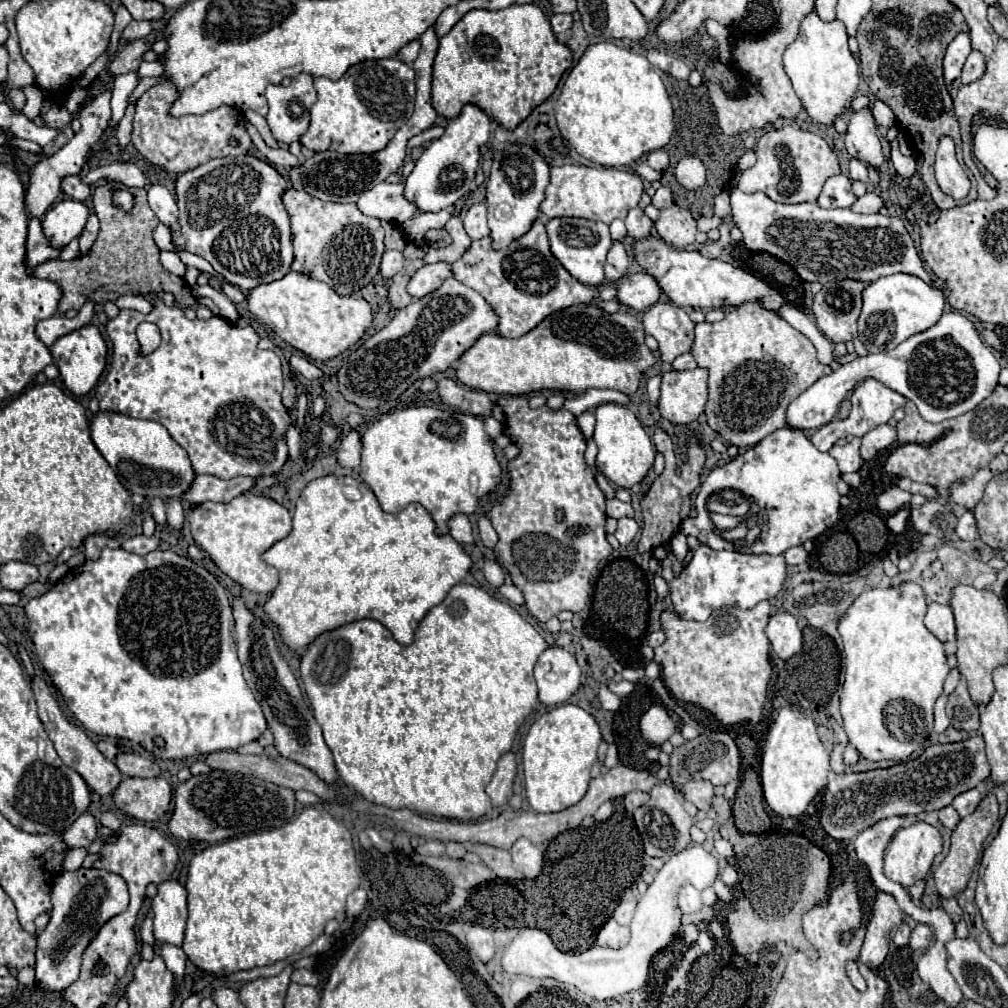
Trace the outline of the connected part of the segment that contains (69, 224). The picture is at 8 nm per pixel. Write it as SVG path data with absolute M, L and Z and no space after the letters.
M61 199L57 201L43 217L43 233L45 237L51 241L53 247L65 247L71 239L79 237L85 223L89 219L89 207L83 201L75 201L75 199Z

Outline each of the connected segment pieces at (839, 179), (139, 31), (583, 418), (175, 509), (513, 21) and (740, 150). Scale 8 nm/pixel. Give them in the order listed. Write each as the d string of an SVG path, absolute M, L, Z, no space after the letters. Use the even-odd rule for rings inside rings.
M835 175L829 177L823 185L823 191L817 199L817 203L825 209L835 209L835 207L851 207L857 201L855 193L851 191L851 179L845 175Z
M131 21L123 33L121 33L121 39L123 41L135 41L135 39L143 39L151 33L151 23L149 21Z
M585 411L583 415L579 415L577 417L577 425L579 425L583 437L591 439L593 437L593 429L595 429L595 415L593 415L593 411Z
M167 499L165 501L165 507L167 507L167 523L175 531L181 531L183 529L183 507L181 507L181 499Z
M511 5L501 11L473 9L439 39L439 51L433 65L433 107L449 121L461 113L463 105L471 103L485 111L503 129L515 129L537 105L551 97L563 71L571 67L571 61L571 49L555 39L549 19L537 5Z
M661 73L661 79L665 83L665 89L673 101L673 109L675 109L675 133L671 137L671 141L667 143L667 147L663 147L667 153L669 153L669 167L663 171L663 177L661 177L661 185L669 185L671 191L673 191L673 201L679 205L679 207L685 207L693 213L695 219L699 217L711 217L713 215L713 199L717 193L721 193L725 189L725 183L729 185L731 181L731 175L733 175L733 169L737 167L737 161L739 157L745 153L745 133L743 135L735 135L735 137L727 137L723 135L723 131L719 131L719 125L717 125L717 115L715 115L715 107L709 99L709 93L707 93L707 87L691 87L687 81L679 81L675 77L671 77L669 73ZM685 155L695 155L699 157L705 167L707 167L707 183L697 189L697 191L689 191L685 187L681 187L677 183L677 179L673 177L675 175L675 165L681 157Z

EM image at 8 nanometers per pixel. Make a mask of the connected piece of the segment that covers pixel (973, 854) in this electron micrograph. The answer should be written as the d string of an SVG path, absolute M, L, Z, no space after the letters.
M989 793L981 805L977 807L977 811L965 819L959 821L959 825L953 829L953 835L951 835L951 851L949 855L945 857L945 861L939 865L939 869L935 871L935 887L939 891L941 897L945 899L951 899L955 897L957 893L961 893L965 887L967 887L967 881L971 877L971 871L979 859L979 851L983 847L983 841L987 839L987 835L991 833L995 821L999 819L999 813L997 813L997 799L993 793Z

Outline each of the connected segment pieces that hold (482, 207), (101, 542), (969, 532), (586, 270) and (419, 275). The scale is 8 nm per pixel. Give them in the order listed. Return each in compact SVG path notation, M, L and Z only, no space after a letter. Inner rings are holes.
M477 203L473 205L467 215L463 217L465 223L465 231L471 239L481 239L485 235L489 235L489 227L487 227L487 205L485 203Z
M93 535L84 540L84 555L85 559L99 559L103 547L119 547L119 539L105 539L101 535Z
M967 511L967 513L963 513L963 515L959 517L959 523L957 523L955 531L957 531L957 535L959 535L963 541L973 541L973 539L977 539L975 517L973 517L971 511Z
M555 217L547 221L547 235L549 235L551 253L577 281L591 287L597 287L603 283L605 255L613 243L609 235L609 225L601 221L589 221L589 219L577 219L577 217Z
M439 261L439 263L433 263L433 265L423 265L409 281L407 285L407 291L409 295L413 297L425 297L427 293L439 289L443 285L445 279L453 277L453 271L451 271L451 263L447 261Z

